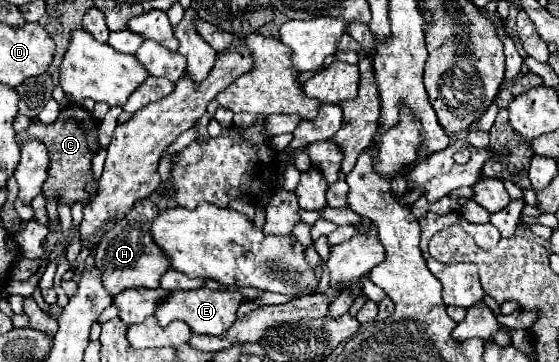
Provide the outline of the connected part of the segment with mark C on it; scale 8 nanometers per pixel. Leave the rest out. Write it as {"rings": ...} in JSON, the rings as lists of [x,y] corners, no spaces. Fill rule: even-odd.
{"rings":[[[68,105],[60,111],[60,115],[54,123],[46,125],[40,119],[32,119],[28,129],[16,133],[18,145],[22,145],[28,139],[38,139],[46,145],[46,149],[50,153],[48,179],[42,187],[42,195],[46,201],[58,199],[58,201],[66,203],[68,207],[72,207],[78,201],[80,203],[88,201],[90,195],[86,193],[86,183],[94,181],[92,157],[102,149],[102,145],[98,141],[98,131],[100,131],[100,123],[92,117],[92,113],[88,109],[84,109],[82,105]]]}

